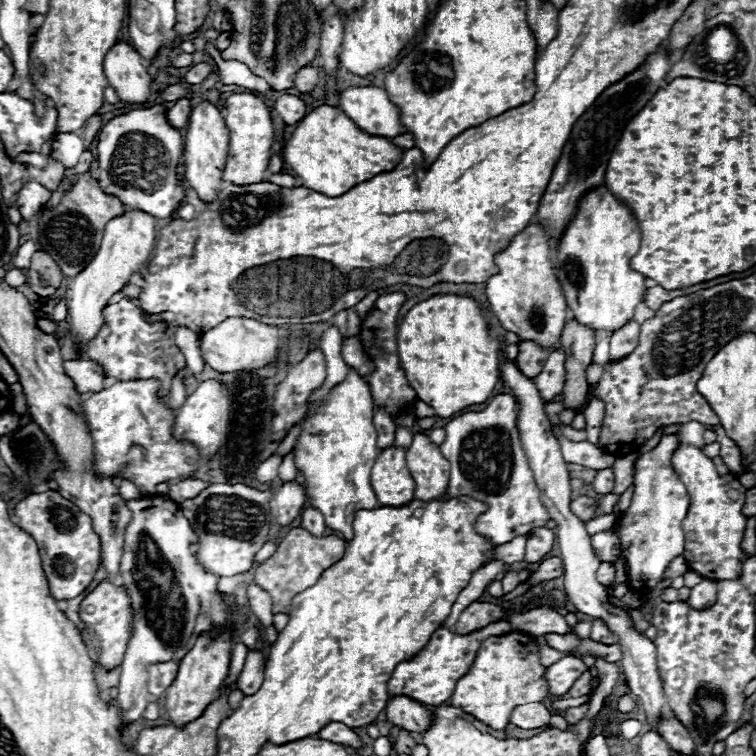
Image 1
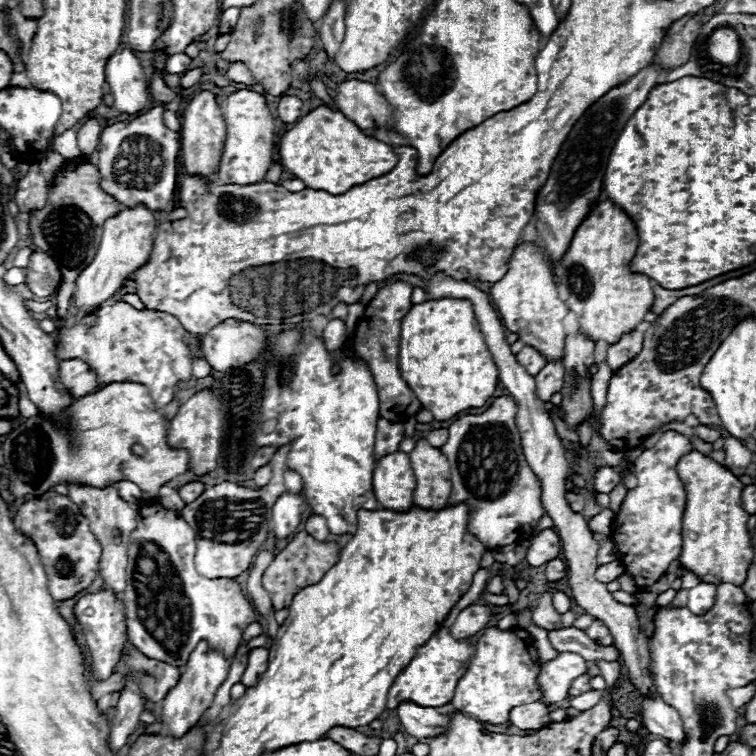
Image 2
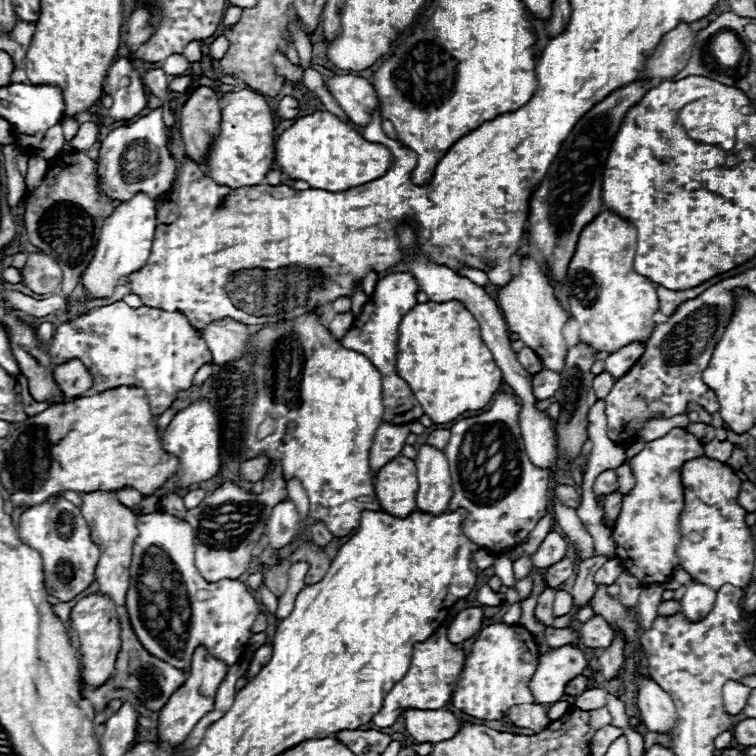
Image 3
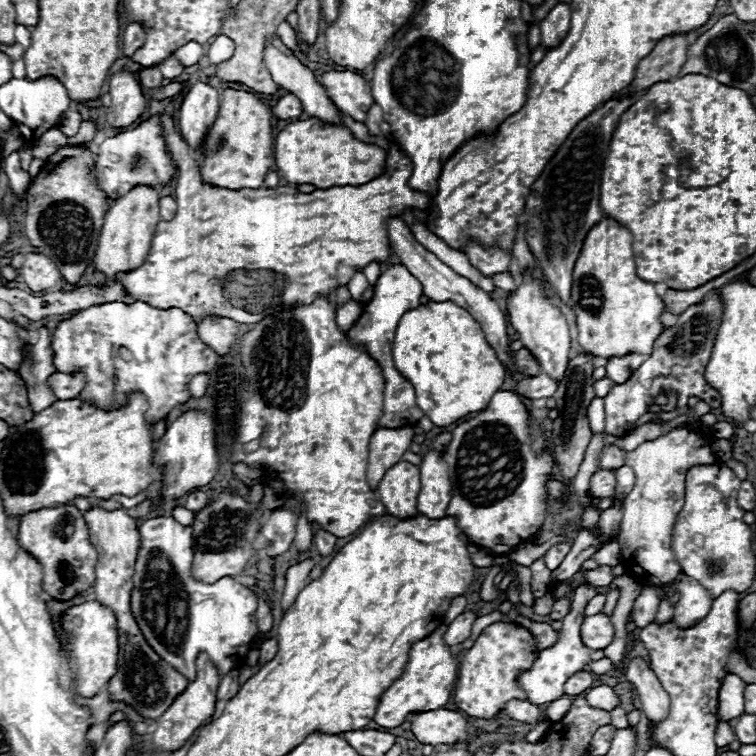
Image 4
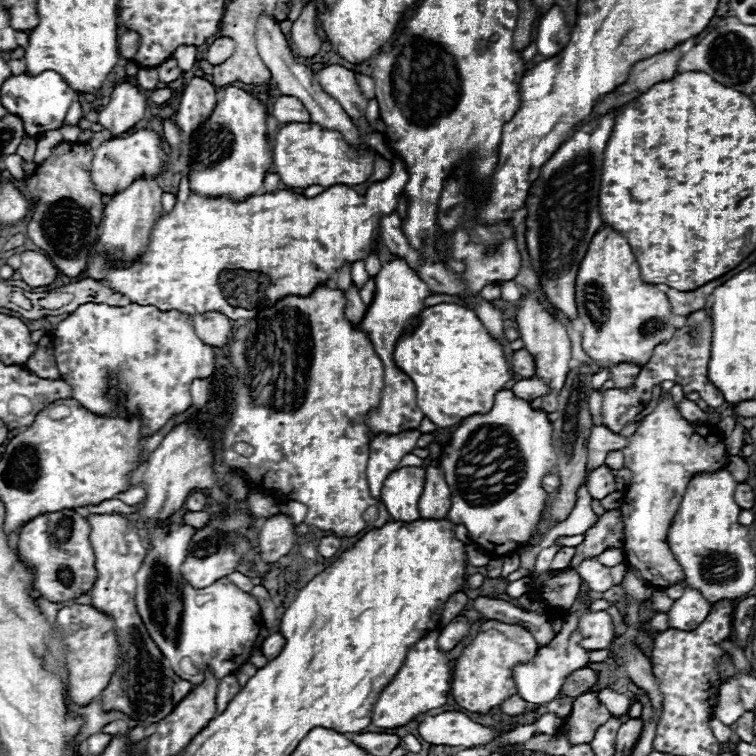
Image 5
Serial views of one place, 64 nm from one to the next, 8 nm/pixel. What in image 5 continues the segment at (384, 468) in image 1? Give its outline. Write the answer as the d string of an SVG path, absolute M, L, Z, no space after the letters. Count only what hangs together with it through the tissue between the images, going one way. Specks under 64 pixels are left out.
M408 466L394 470L382 486L382 502L390 516L400 522L414 522L420 518L418 500L424 492L426 472L424 468Z

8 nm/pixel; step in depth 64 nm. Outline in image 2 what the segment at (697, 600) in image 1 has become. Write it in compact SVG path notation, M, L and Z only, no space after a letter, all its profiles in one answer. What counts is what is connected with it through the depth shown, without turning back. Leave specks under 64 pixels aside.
M700 582L698 586L690 588L688 590L688 602L686 602L686 608L700 616L700 614L706 614L716 602L716 586L714 584L706 584L706 582Z

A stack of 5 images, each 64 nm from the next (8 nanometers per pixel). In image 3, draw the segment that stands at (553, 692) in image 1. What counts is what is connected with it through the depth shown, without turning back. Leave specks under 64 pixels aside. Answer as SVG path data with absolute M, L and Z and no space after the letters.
M566 644L560 648L552 648L550 652L538 658L538 666L534 676L530 678L530 692L534 702L538 704L554 704L566 692L566 684L584 672L588 666L586 654L574 646Z

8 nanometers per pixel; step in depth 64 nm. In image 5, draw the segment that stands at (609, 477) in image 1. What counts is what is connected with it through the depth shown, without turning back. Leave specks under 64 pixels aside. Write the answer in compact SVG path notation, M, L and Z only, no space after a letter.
M602 464L598 468L594 468L588 476L588 492L592 498L606 498L608 494L612 494L616 490L616 480L614 480L614 472Z

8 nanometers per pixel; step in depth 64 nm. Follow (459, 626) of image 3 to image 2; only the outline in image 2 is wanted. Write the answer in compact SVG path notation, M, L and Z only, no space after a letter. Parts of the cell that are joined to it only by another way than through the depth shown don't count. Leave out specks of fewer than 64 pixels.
M472 604L468 608L464 608L456 622L452 624L450 628L450 634L456 638L456 640L462 640L462 638L470 638L474 634L478 634L490 620L490 608L486 604Z

